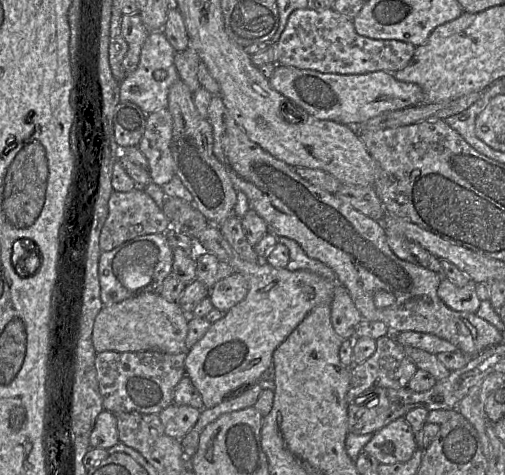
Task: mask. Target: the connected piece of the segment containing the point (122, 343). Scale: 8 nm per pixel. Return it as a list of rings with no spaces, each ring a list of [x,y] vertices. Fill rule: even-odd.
[[[159,293],[137,294],[121,302],[104,306],[97,314],[92,343],[96,352],[139,352],[160,350],[166,353],[186,353],[185,339],[188,334],[188,318],[179,304],[169,301]]]

